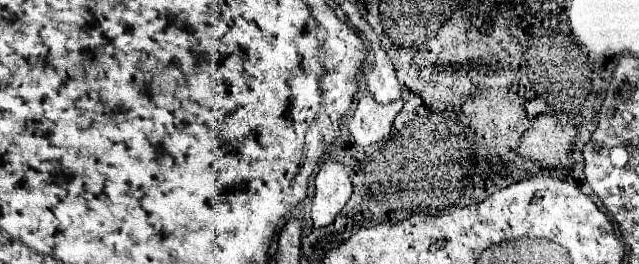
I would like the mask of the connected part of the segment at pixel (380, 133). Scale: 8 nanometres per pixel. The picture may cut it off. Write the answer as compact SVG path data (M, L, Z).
M366 92L364 98L360 98L356 104L356 112L348 122L348 128L360 146L376 144L390 134L392 122L400 110L402 110L402 100L384 106L374 102L370 92Z

